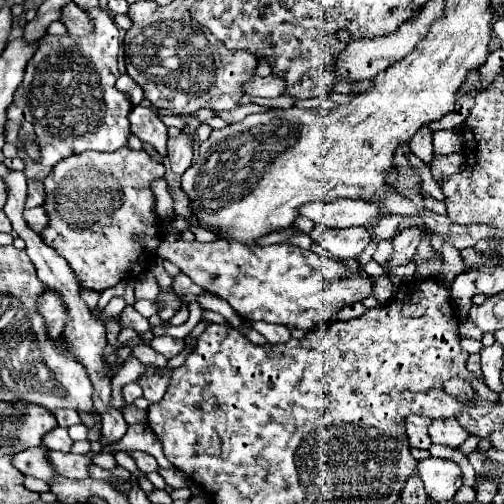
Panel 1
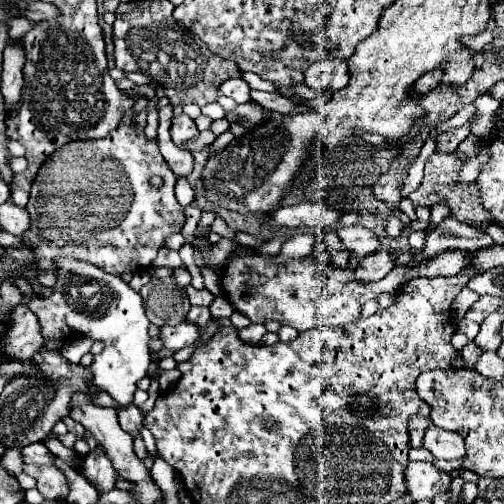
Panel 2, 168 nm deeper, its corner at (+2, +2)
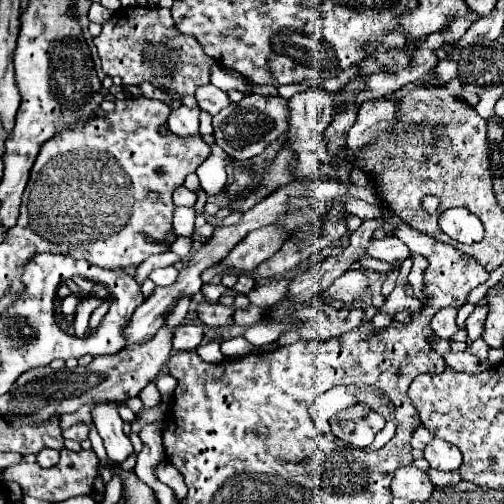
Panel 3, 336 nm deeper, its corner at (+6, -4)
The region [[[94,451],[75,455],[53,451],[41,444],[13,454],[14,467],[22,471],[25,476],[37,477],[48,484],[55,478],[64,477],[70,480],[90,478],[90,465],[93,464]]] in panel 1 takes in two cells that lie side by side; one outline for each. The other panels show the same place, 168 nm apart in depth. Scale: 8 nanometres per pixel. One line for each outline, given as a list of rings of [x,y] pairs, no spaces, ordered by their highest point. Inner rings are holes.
[[[41,444],[34,448],[28,448],[13,454],[12,461],[14,467],[22,471],[25,476],[37,477],[48,484],[51,484],[55,478],[59,478],[59,472],[56,472],[55,464],[51,462],[51,449]]]
[[[51,450],[51,462],[55,464],[56,472],[60,477],[70,480],[83,480],[90,478],[90,465],[93,464],[94,451],[75,455],[75,453],[62,453],[61,451]]]

